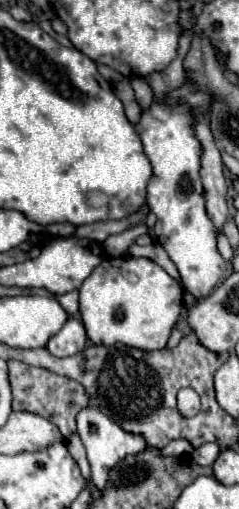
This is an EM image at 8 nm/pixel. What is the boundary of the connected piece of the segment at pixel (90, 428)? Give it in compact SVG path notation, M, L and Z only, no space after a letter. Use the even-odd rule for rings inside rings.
M89 404L87 408L83 408L77 414L77 434L83 440L83 446L87 450L87 458L91 464L91 480L93 484L103 490L103 482L107 482L107 474L111 470L111 466L115 466L115 462L119 462L119 458L125 458L127 454L139 454L139 450L143 450L145 438L139 434L131 434L125 432L117 422L113 422L109 416L105 416L97 406Z

